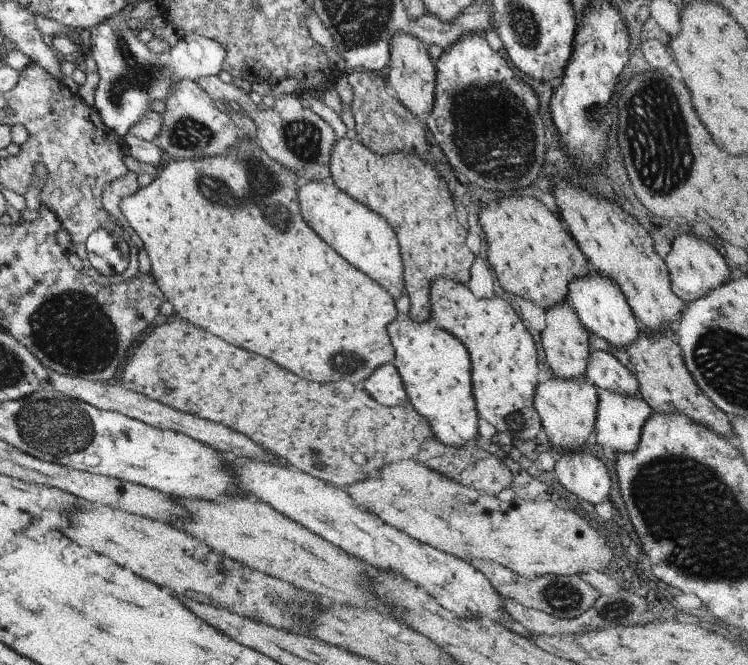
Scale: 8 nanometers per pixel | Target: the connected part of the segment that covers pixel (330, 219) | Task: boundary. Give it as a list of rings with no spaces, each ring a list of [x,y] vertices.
[[[300,182],[297,194],[303,220],[325,244],[333,248],[341,258],[345,258],[351,266],[355,266],[379,286],[383,286],[393,300],[403,294],[402,257],[398,237],[395,238],[395,232],[381,216],[340,191],[333,183]]]

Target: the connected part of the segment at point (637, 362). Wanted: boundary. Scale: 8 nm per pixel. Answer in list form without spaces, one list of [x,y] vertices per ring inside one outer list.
[[[663,325],[658,331],[643,331],[638,328],[636,339],[626,347],[612,347],[596,334],[588,334],[589,350],[609,351],[635,378],[638,394],[655,413],[683,413],[692,421],[705,425],[717,434],[731,440],[732,430],[727,414],[720,411],[695,384],[685,368],[682,352],[675,341],[673,326]]]

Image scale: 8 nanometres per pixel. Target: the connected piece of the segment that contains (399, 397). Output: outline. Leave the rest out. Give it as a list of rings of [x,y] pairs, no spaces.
[[[391,362],[375,367],[375,370],[361,382],[363,390],[377,403],[386,407],[396,407],[407,400],[399,373]]]

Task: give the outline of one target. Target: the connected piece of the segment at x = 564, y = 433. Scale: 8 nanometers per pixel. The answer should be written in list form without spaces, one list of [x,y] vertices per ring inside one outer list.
[[[550,376],[543,383],[536,383],[532,405],[539,415],[540,426],[546,437],[559,452],[579,451],[594,428],[597,406],[597,388],[583,377],[561,379]]]

